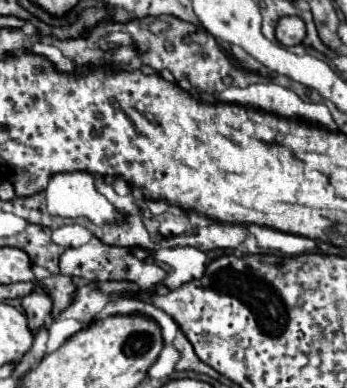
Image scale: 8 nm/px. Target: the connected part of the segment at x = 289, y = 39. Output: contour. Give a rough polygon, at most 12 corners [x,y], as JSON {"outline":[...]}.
{"outline":[[284,16],[278,22],[282,46],[302,44],[306,26],[300,16]]}

